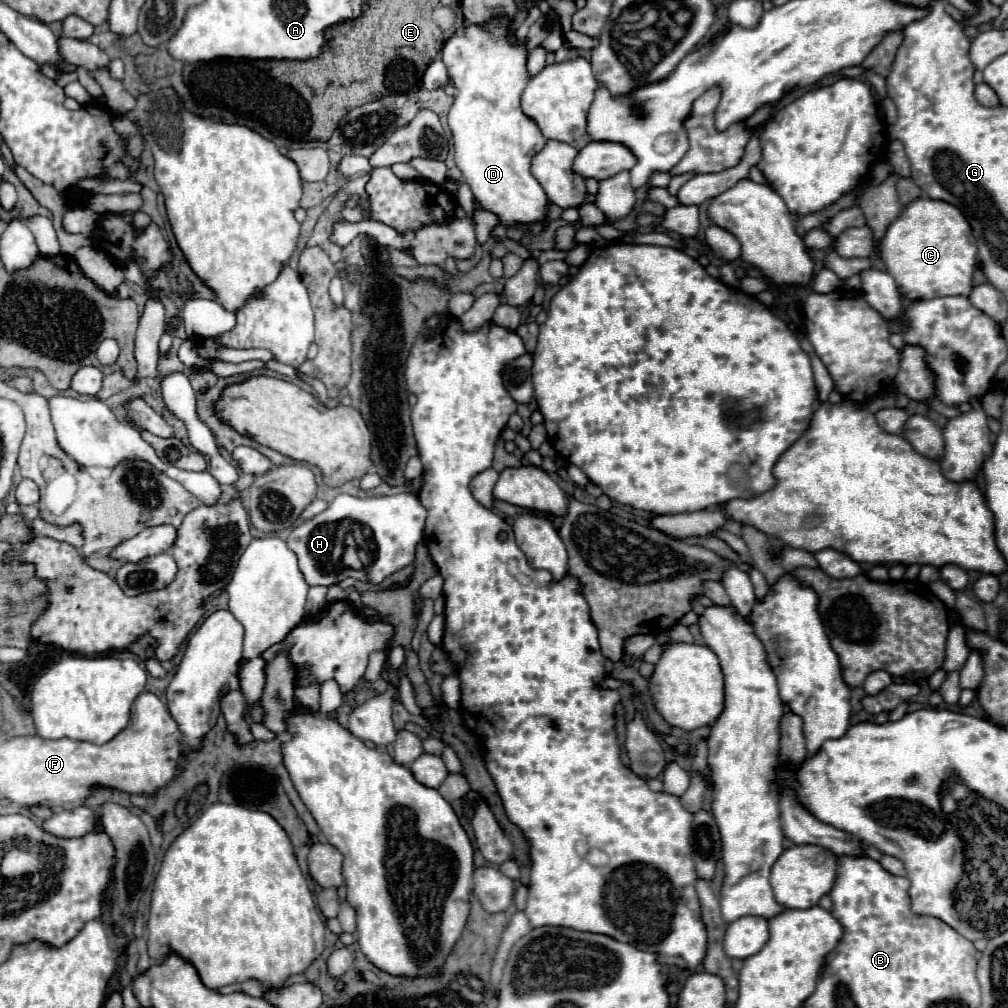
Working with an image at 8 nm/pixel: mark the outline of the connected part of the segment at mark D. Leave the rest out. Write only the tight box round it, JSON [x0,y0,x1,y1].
[442,14,548,224]

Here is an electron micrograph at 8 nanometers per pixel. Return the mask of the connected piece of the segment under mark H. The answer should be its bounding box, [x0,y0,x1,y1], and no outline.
[288,492,426,586]

